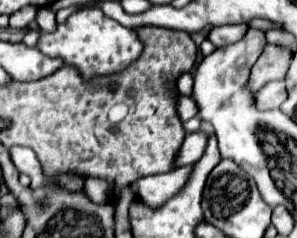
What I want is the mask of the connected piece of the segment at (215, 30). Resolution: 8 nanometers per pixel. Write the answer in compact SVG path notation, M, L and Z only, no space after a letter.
M222 25L222 27L212 27L208 31L208 41L212 41L216 47L236 43L238 39L244 37L248 25Z

